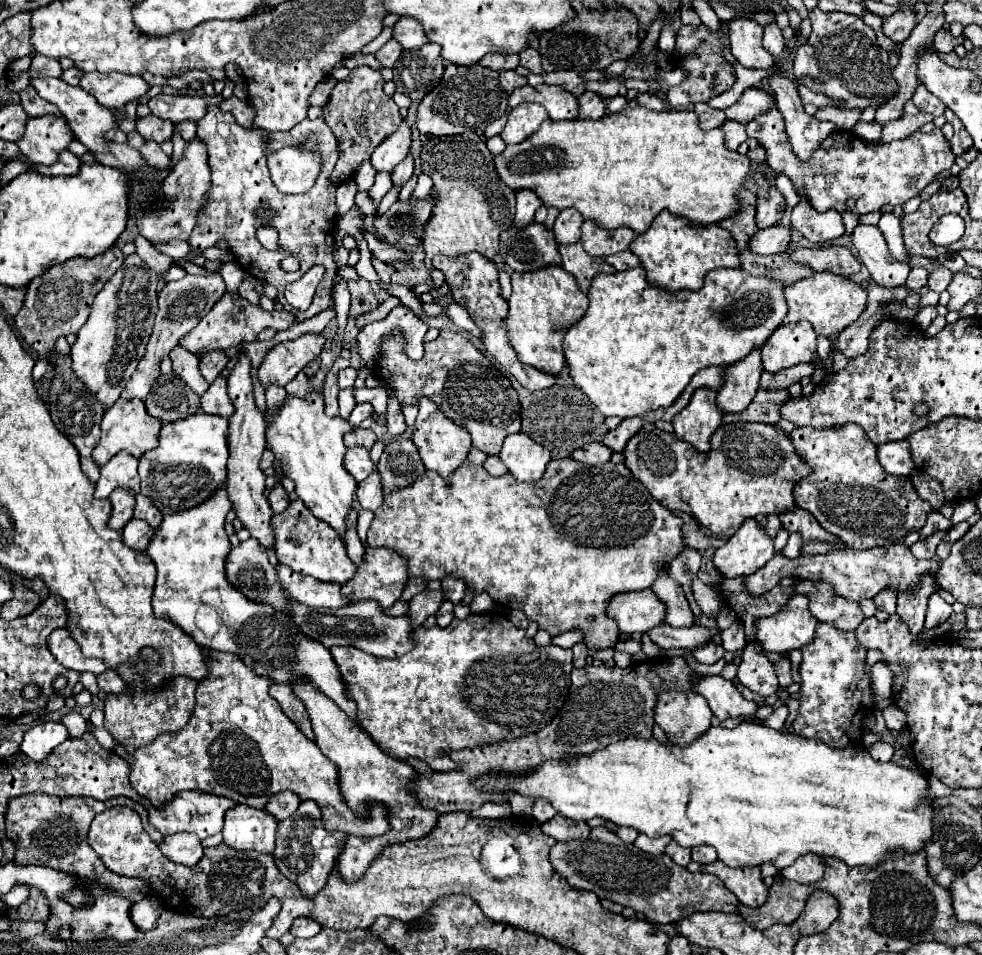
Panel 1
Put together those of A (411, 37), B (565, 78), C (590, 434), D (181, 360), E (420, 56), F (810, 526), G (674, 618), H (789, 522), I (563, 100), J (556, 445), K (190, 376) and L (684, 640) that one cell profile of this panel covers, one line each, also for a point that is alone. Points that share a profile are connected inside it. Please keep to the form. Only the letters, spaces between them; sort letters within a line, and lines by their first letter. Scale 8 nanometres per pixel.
A
B
C J
D K
E
F H
G
I
L

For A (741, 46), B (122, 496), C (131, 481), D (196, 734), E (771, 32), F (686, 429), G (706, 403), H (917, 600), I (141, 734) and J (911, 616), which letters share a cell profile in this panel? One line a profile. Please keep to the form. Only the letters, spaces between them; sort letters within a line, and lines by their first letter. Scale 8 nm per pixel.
A
B
C
D
E
F G
H J
I

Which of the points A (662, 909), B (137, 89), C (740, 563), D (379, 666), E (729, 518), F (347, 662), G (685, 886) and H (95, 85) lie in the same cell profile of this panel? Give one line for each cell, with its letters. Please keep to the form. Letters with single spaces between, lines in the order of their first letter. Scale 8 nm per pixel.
A G
B H
C
D F
E

